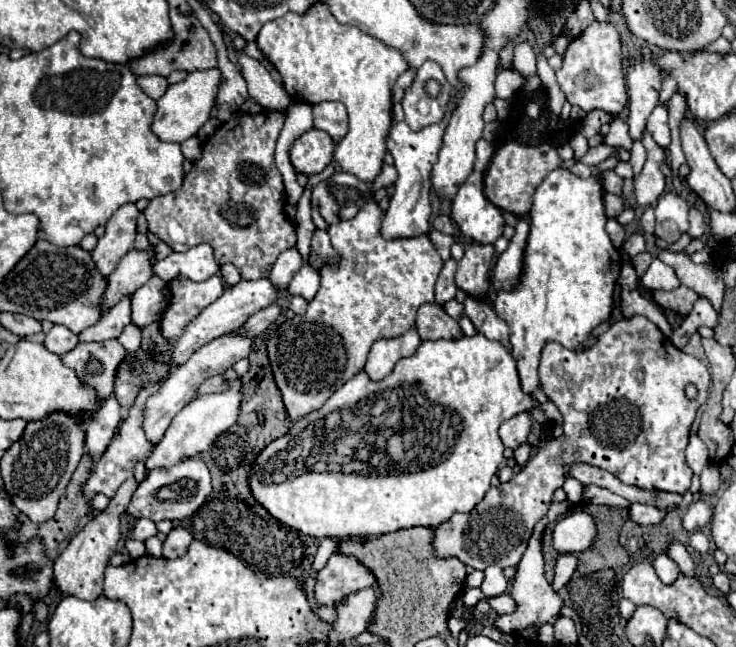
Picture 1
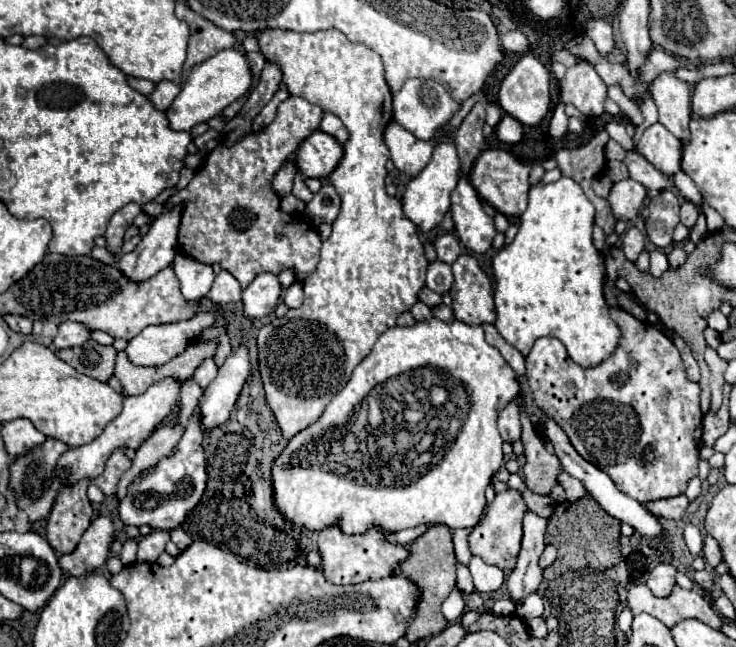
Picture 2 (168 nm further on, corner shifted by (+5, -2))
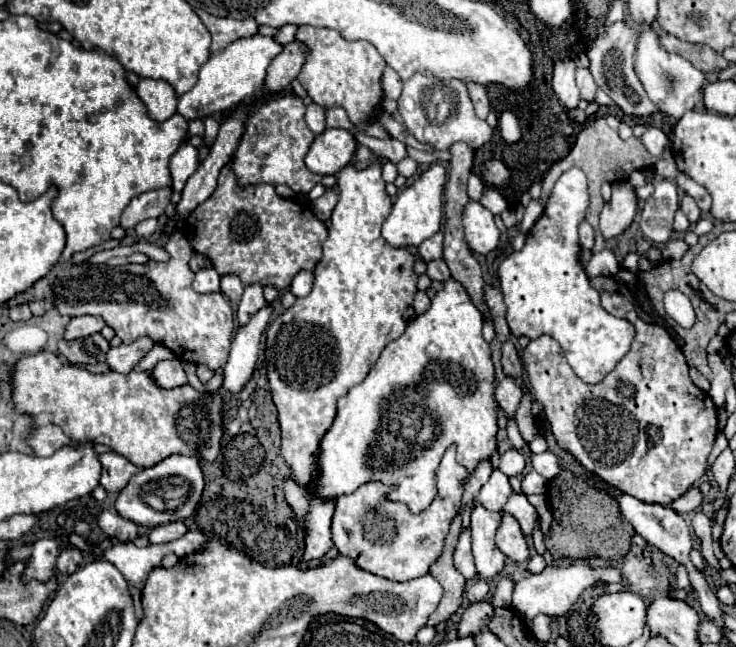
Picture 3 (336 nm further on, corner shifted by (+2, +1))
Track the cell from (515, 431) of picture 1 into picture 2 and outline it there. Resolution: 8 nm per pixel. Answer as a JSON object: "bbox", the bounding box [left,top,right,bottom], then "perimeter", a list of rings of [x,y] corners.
{"bbox":[497,401,521,441],"perimeter":[[[515,401],[507,403],[501,411],[499,411],[499,417],[497,417],[497,425],[499,425],[499,431],[501,431],[501,437],[503,441],[517,441],[521,437],[521,423],[519,423],[519,407]]]}

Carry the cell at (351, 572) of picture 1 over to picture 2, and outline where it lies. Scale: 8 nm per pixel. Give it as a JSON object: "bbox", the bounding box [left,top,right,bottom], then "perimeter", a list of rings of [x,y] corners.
{"bbox":[319,523,409,585],"perimeter":[[[339,523],[325,527],[319,531],[319,553],[321,553],[321,569],[327,581],[335,585],[349,585],[349,583],[363,583],[367,579],[385,579],[393,575],[401,563],[409,559],[409,545],[389,543],[385,539],[385,531],[379,527],[371,527],[363,535],[345,535],[339,531]]]}

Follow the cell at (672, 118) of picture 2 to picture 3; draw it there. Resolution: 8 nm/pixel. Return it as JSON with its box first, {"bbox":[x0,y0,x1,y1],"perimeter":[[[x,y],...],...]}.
{"bbox":[634,26,706,120],"perimeter":[[[652,26],[642,28],[640,38],[638,38],[638,54],[636,54],[636,64],[634,70],[644,84],[644,90],[648,98],[658,106],[662,114],[670,114],[674,120],[680,120],[684,112],[692,110],[698,100],[702,100],[702,86],[706,82],[704,74],[694,68],[688,60],[684,60],[678,54],[664,52],[658,44],[658,34],[654,32]]]}

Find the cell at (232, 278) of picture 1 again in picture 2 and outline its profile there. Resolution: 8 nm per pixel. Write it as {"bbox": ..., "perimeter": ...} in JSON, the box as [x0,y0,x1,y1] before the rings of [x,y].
{"bbox":[207,271,241,305],"perimeter":[[[221,271],[215,277],[215,283],[213,283],[213,287],[211,287],[207,297],[213,299],[219,305],[237,303],[237,301],[241,301],[241,285],[229,271]]]}

